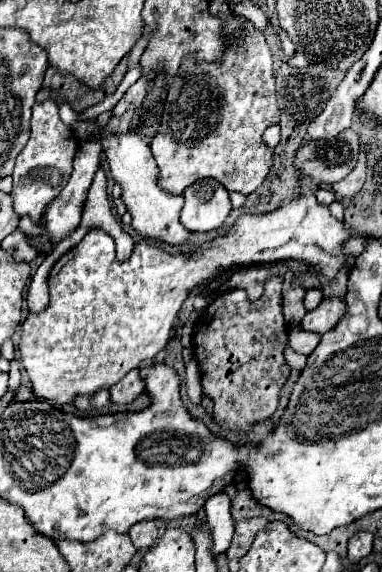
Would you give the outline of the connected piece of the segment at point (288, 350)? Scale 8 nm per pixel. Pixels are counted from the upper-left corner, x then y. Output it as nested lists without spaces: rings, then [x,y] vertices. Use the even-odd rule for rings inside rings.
[[[289,344],[285,346],[285,358],[287,358],[287,364],[293,368],[293,370],[297,370],[297,372],[301,372],[303,368],[305,368],[305,362],[307,362],[307,356],[301,356],[301,354],[297,354]]]

